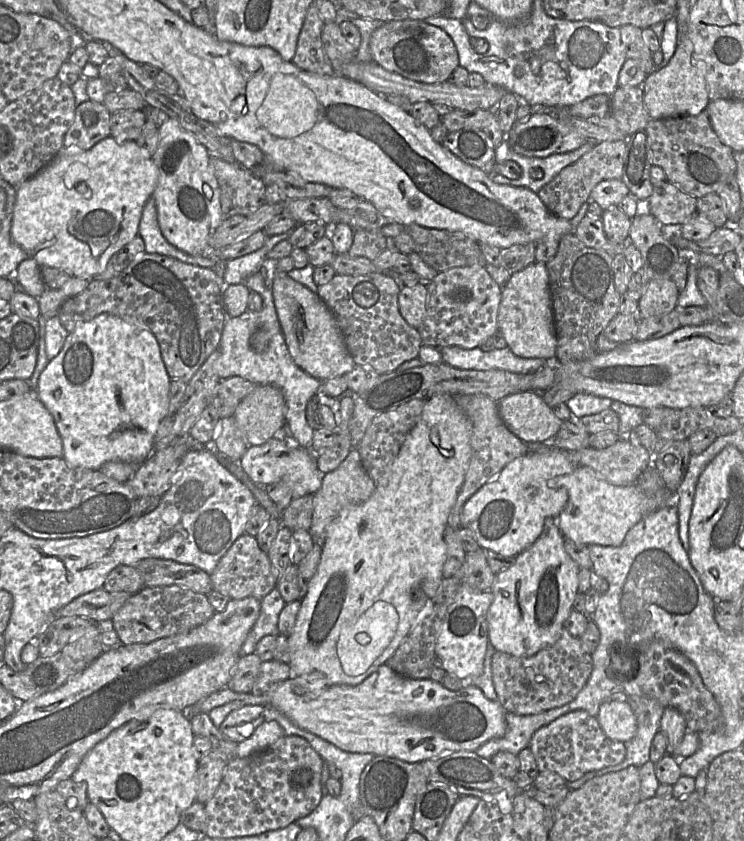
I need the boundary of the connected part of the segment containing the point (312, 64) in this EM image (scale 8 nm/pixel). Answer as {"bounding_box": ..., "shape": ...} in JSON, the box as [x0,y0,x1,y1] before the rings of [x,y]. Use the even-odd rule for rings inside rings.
{"bounding_box":[292,3,335,77],"shape":[[[312,3],[307,10],[292,62],[304,71],[330,77],[335,73],[321,39],[324,25],[317,5]]]}

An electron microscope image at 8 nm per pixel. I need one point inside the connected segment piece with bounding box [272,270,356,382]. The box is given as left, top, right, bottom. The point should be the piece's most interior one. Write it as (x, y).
(315, 341)

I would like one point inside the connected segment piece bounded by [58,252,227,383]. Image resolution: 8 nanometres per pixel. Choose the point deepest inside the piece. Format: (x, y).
(181, 304)

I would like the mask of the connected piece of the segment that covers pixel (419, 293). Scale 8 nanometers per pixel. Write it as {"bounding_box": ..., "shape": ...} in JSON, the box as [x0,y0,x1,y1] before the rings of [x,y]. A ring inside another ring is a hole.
{"bounding_box":[398,282,428,328],"shape":[[[425,282],[414,286],[404,286],[398,295],[399,311],[405,321],[414,328],[420,327],[423,322],[428,291]]]}

